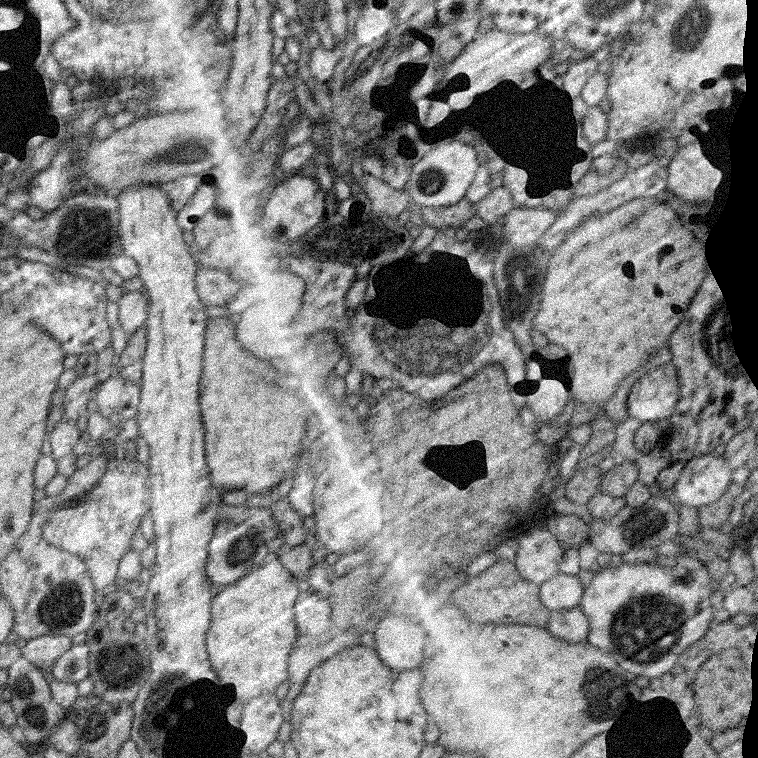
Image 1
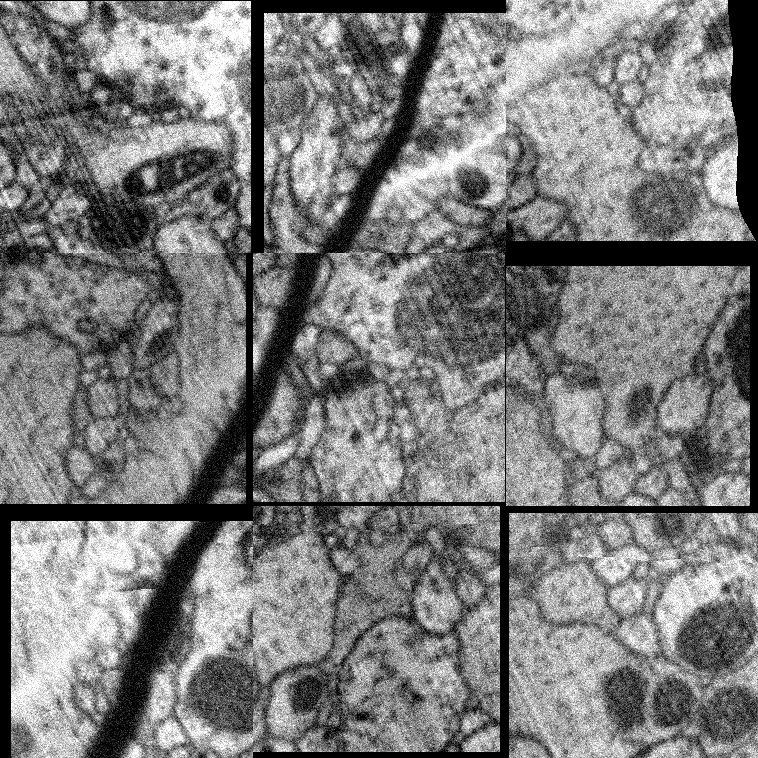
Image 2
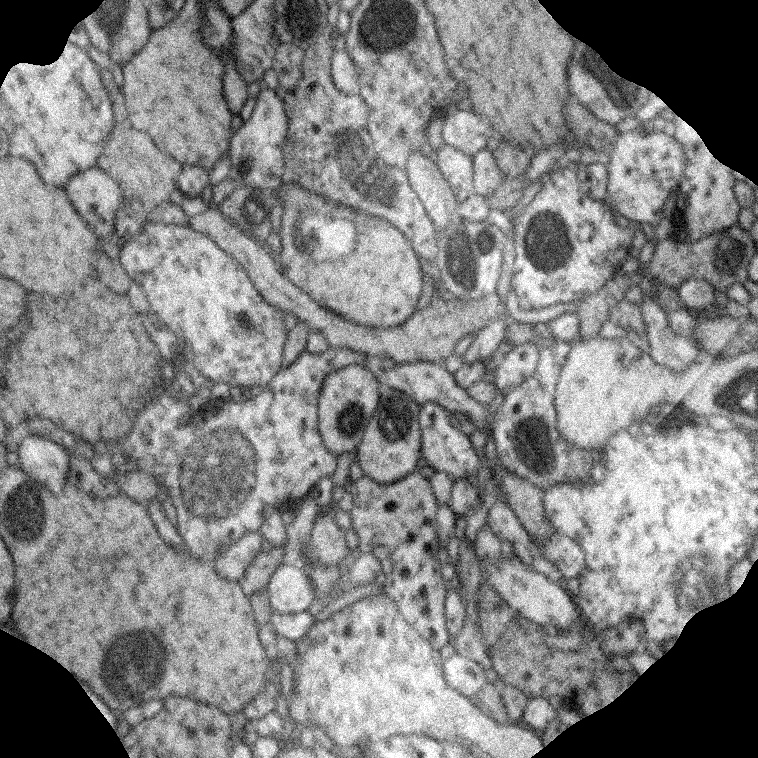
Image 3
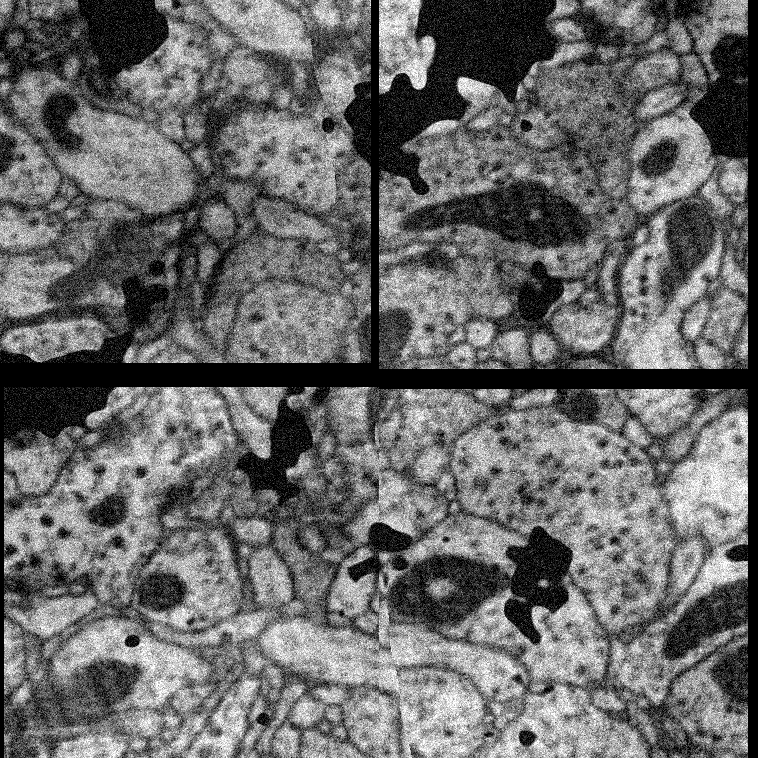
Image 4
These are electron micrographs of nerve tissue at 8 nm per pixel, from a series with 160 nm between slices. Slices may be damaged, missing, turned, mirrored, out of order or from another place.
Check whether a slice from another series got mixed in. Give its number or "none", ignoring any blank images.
4

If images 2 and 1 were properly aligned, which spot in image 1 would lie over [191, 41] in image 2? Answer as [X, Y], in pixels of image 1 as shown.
[154, 38]

